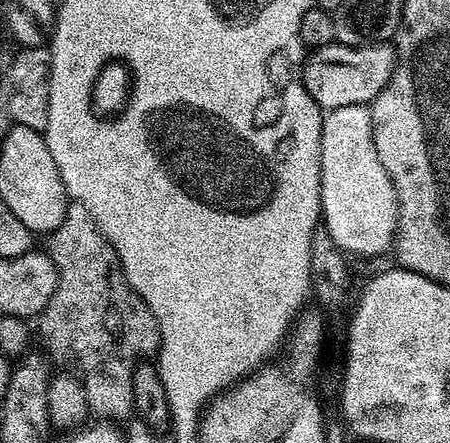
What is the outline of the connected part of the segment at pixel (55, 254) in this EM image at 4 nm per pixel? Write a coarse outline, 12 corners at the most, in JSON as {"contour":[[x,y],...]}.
{"contour":[[84,206],[49,233],[58,285],[45,351],[90,412],[134,412],[132,374],[162,341]]}

